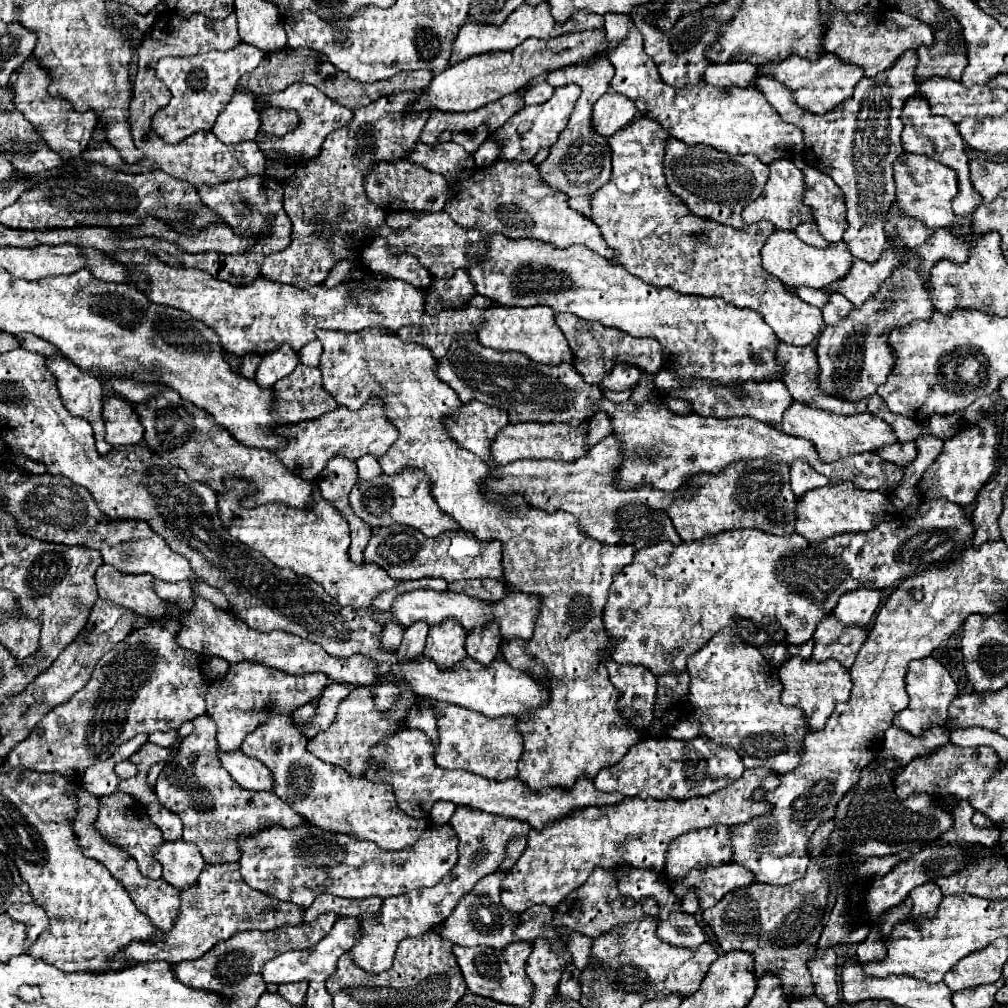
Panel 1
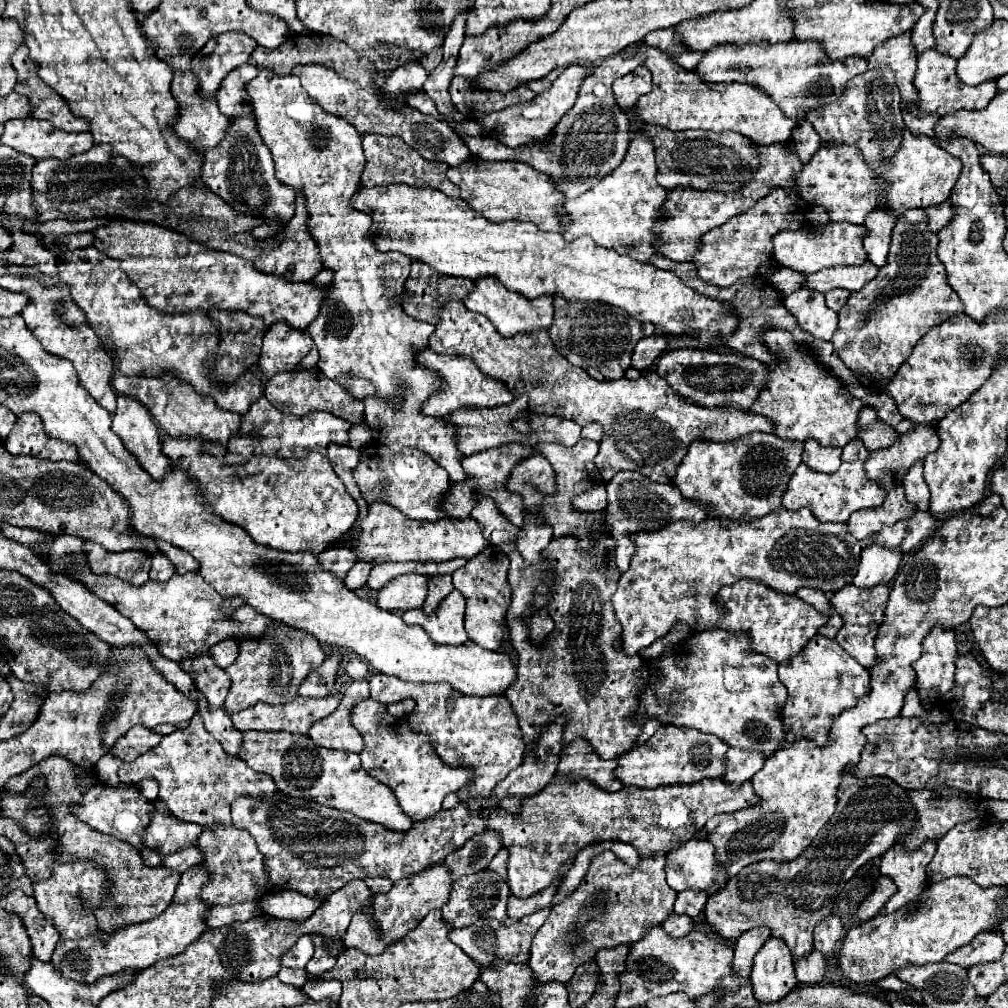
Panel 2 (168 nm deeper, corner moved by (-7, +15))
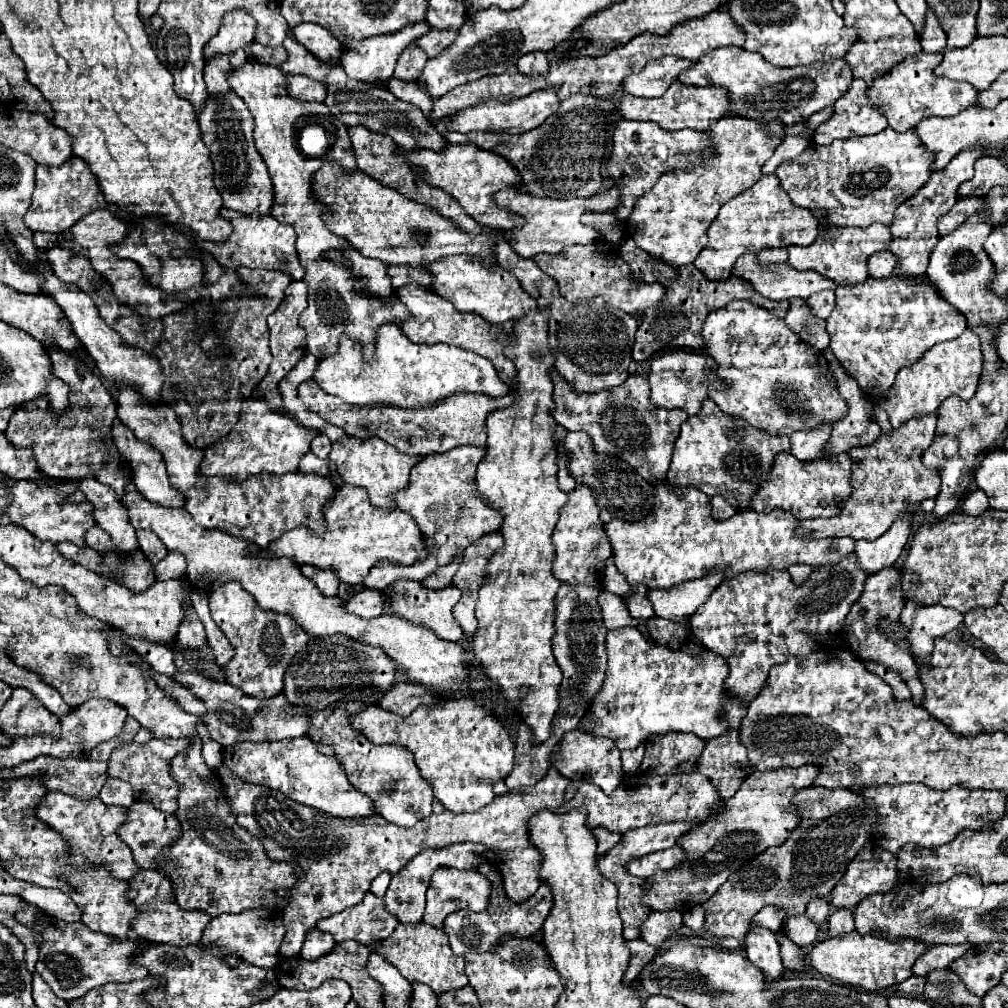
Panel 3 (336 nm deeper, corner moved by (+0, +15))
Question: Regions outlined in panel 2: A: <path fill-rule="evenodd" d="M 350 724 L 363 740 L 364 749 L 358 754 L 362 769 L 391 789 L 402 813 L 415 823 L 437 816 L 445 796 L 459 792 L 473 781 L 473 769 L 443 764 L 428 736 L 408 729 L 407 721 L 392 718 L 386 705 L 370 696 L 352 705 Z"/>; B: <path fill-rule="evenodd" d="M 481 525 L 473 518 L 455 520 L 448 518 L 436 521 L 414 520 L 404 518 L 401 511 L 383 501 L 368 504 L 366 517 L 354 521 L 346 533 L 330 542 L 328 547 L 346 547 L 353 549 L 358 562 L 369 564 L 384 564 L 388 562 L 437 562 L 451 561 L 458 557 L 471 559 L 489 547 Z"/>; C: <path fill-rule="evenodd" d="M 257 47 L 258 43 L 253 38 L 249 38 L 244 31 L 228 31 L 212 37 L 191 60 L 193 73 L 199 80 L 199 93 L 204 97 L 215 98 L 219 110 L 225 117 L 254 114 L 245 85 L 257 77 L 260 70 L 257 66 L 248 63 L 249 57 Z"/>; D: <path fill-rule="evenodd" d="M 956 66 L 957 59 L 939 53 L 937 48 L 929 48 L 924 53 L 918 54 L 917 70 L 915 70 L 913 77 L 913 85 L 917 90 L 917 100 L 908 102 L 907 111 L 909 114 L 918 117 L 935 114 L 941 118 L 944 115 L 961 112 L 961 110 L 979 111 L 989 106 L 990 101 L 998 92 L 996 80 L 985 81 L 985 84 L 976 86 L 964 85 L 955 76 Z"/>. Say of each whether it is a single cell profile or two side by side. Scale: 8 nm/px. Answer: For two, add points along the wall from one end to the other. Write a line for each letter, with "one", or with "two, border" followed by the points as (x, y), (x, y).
A: one
B: one
C: two, border (247, 62), (233, 68), (220, 81), (214, 94), (215, 97)
D: one

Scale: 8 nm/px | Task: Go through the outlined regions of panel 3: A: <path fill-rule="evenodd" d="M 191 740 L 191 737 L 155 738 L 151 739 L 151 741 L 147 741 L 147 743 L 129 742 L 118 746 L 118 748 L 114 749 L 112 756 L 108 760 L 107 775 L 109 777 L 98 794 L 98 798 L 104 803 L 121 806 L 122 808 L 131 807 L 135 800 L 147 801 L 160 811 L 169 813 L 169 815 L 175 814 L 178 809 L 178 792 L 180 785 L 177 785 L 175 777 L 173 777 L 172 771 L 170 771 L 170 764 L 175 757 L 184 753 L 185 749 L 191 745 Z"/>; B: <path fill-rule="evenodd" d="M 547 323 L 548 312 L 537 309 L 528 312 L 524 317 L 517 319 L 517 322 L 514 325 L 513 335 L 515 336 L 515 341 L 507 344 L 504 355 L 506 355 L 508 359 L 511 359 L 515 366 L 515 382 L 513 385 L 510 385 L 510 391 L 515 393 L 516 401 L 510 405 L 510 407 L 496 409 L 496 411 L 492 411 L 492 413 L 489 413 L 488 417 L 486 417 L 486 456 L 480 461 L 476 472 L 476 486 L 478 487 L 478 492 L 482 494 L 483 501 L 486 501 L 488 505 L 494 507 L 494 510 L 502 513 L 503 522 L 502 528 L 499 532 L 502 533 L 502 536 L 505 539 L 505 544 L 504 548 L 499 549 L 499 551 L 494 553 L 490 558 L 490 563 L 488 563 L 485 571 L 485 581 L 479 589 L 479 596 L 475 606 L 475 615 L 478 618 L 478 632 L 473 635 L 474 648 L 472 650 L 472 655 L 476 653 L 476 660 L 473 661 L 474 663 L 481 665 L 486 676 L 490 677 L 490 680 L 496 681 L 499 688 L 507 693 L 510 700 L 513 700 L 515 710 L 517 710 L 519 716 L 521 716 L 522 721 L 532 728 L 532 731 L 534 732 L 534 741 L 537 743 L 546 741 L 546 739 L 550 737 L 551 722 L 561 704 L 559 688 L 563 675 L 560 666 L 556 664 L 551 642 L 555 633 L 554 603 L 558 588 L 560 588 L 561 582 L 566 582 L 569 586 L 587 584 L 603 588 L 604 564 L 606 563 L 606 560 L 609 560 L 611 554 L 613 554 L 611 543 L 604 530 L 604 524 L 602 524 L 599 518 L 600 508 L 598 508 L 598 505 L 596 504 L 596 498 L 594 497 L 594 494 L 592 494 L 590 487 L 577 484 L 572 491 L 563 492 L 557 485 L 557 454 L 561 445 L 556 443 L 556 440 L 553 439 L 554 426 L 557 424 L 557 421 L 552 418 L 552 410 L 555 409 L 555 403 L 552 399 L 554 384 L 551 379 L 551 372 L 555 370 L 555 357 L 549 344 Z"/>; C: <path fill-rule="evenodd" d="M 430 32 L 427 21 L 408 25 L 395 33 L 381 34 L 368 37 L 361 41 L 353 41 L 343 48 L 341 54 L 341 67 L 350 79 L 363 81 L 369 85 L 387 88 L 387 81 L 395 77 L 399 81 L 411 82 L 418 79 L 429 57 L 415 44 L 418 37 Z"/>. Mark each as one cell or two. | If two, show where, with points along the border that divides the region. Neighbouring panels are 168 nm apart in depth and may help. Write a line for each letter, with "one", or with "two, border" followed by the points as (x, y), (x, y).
A: two, border (109, 777), (124, 780), (130, 786), (135, 799)
B: two, border (567, 492), (567, 500), (559, 509), (550, 536), (554, 548), (551, 571), (561, 581)
C: two, border (414, 42), (408, 45), (399, 55), (394, 65), (393, 76)

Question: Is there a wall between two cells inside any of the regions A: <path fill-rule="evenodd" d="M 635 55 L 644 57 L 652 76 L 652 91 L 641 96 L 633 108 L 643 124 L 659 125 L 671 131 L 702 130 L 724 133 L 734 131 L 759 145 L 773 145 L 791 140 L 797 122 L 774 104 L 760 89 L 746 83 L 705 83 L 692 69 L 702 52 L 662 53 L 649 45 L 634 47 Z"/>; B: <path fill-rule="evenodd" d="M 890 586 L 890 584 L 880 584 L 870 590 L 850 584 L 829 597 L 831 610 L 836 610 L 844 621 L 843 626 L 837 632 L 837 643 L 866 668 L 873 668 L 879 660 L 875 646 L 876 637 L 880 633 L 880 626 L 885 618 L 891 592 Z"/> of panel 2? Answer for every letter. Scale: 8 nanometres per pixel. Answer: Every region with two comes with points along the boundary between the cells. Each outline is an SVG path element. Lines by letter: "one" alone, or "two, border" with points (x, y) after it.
A: two, border (666, 54), (680, 66), (691, 70)
B: one

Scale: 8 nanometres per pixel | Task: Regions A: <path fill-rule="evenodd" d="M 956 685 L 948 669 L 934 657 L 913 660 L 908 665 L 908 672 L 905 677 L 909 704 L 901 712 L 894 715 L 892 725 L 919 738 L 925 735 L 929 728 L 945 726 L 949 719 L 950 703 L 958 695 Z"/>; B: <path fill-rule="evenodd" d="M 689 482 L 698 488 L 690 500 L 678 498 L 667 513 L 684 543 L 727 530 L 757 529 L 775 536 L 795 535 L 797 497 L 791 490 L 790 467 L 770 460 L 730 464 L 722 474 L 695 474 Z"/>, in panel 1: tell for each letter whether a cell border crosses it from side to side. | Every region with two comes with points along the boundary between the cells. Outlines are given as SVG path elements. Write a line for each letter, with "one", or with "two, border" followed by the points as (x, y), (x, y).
A: one
B: one

